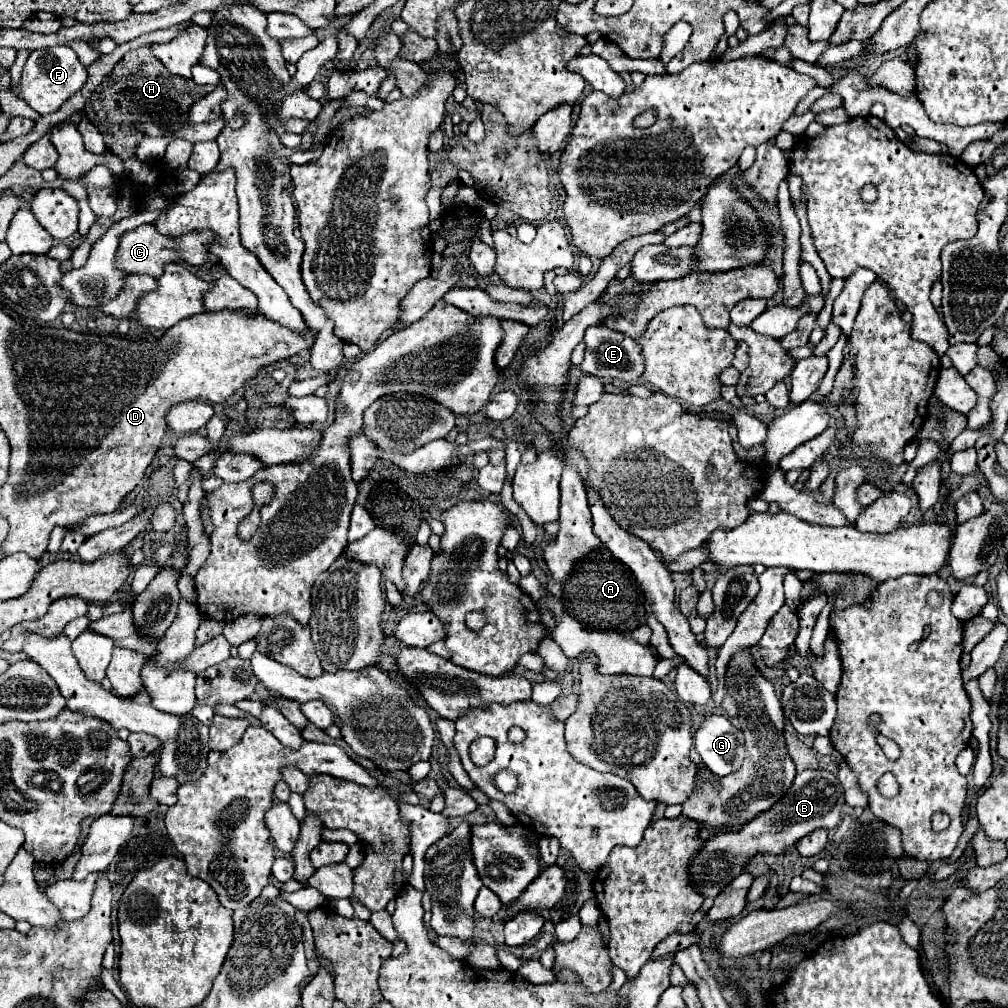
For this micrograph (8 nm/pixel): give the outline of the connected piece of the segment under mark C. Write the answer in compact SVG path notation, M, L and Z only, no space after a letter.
M140 225L132 231L126 231L116 249L116 269L124 275L150 275L160 277L162 265L168 261L184 259L190 265L202 265L208 257L208 245L212 243L212 231L202 231L200 235L184 235L184 239L164 239L164 235L156 235L152 225Z

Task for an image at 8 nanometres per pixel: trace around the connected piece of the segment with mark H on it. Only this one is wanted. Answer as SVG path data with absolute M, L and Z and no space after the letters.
M140 47L136 51L130 51L122 57L118 67L94 89L92 97L88 99L84 113L90 123L98 127L98 131L104 135L104 143L108 151L118 155L120 159L128 159L132 155L132 149L136 147L136 131L130 123L176 123L180 121L190 107L214 91L214 85L196 85L192 79L184 79L178 75L172 75L154 55L148 47Z

